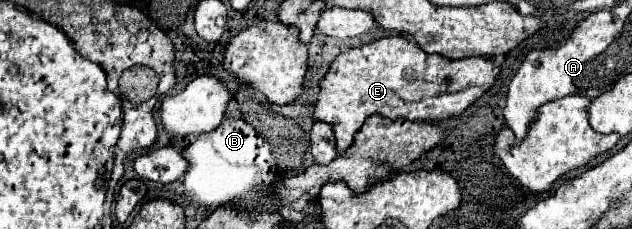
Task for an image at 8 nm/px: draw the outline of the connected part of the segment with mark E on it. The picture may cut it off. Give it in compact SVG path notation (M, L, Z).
M385 37L369 45L349 49L333 61L321 81L319 101L313 115L333 127L337 149L339 153L345 153L369 115L427 123L441 123L445 119L459 117L495 85L499 71L501 67L489 57L451 61L439 55L427 55L419 45L405 37Z

